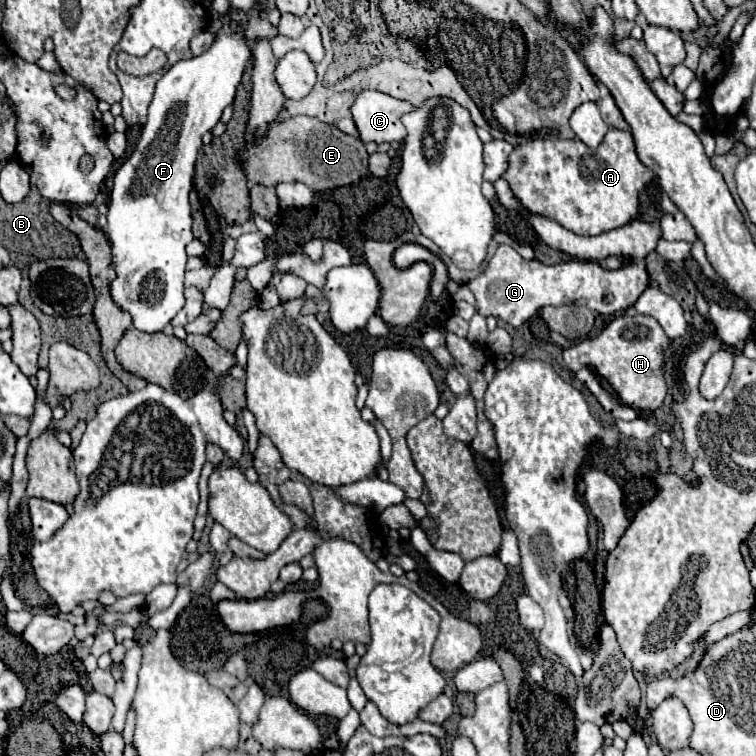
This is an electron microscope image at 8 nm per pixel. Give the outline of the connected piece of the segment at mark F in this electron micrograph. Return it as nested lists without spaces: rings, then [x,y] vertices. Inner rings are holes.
[[[226,26],[216,34],[216,42],[202,56],[176,62],[156,84],[154,100],[148,108],[148,122],[142,130],[136,150],[120,166],[114,176],[114,188],[110,196],[108,228],[106,234],[112,242],[112,264],[116,278],[110,282],[114,302],[128,310],[134,328],[140,332],[160,332],[184,306],[184,270],[186,270],[186,244],[192,242],[192,214],[190,214],[190,188],[194,176],[194,164],[198,150],[202,148],[202,136],[214,128],[222,110],[234,102],[236,86],[242,80],[250,48],[242,36],[244,26]]]

